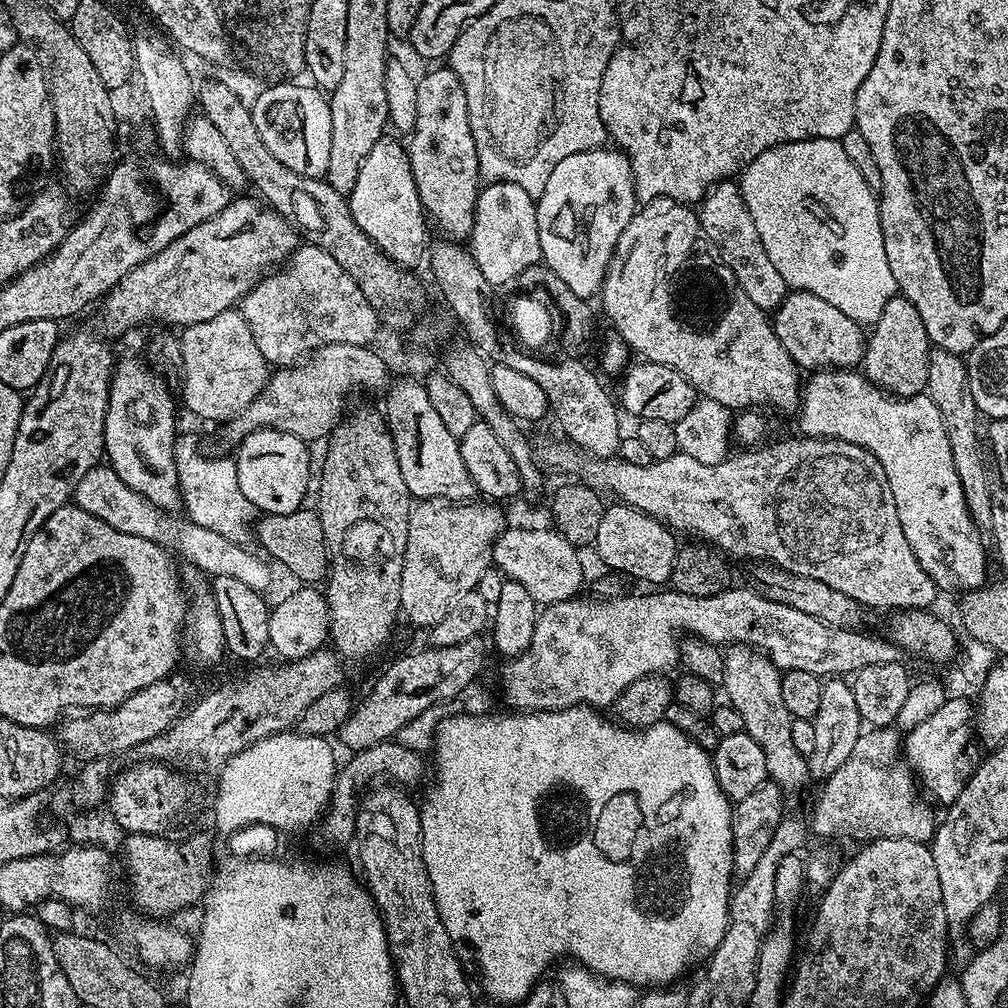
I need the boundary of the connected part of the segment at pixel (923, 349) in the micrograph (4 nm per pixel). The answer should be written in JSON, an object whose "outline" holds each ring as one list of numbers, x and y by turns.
{"outline":[[898,294,886,302,882,318,871,329,866,340,862,372,872,384,885,388,896,398,921,395,927,389,926,374,930,374,930,341,914,302]]}

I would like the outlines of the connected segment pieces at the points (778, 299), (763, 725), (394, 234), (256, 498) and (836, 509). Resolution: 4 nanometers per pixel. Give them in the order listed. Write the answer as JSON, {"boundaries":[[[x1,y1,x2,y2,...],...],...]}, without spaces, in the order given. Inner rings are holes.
{"boundaries":[[[735,179,721,180,706,193,698,204,700,225,706,238,712,243,720,261,734,274,738,286,754,302,754,306,765,310,774,310,788,295,788,283,778,274,774,262,770,262,770,254,766,254,766,246,762,246,762,238,754,227,754,218,750,218,750,210,746,210,746,202,740,193,740,185]],[[746,644,731,645,724,652,723,691,728,695,725,696,727,703,738,710,738,714,742,714,744,731,750,734,750,738,754,738,762,750,769,777,784,790,800,788,809,782,808,761,805,756,798,754,798,749,790,739,793,718,782,699,782,672,775,662]],[[385,134,378,142,374,142,370,154,366,154,366,162,362,162,362,170,358,170,358,182,354,182,354,190,347,193,346,199,354,222,358,222,358,230,362,230,362,234,366,234,366,238,370,238,370,242,374,242,374,246,381,248,395,264,412,270,417,267,415,264,423,256,425,259,426,249,430,244,429,225,426,223,426,213,418,198,418,186,414,186,414,174,408,161,408,149,403,143,399,144,398,141,391,140,390,136]],[[260,428,257,432,251,432,245,440,239,441,234,459,237,464,238,483,242,493,254,504,260,514,273,516,274,514,290,514,305,507,304,495,308,492,308,479,313,479,312,456,308,453,309,445,302,438,294,434,286,434,282,430,273,428]],[[801,435,800,440,780,440,777,444,765,443,763,446,744,450,741,456,729,455,720,464,707,464,690,458,685,452,677,451,665,460,653,460,647,466,634,466,630,462,619,458,588,458,585,459,584,476,588,487,595,488,601,494,613,492,615,499,621,504,628,504,631,508,642,510,648,516,664,521,669,528,679,530,685,528,688,532,697,532,697,537,707,538,721,553,729,557,741,556,747,562,767,562,777,564,780,568,790,570,794,574,802,574,806,578,818,578,818,582,826,582,826,586,834,586,834,590,842,590,842,594,854,598,865,609,888,608,899,610,902,608,933,607,938,589,936,583,922,570,918,558,914,558,914,550,910,550,910,542,906,542,906,534,902,534,902,522,898,522,898,506,894,506,894,494,890,494,890,482,886,478,886,470,882,470,882,462,874,458,874,454,863,443,851,444,845,440,825,440,819,436]]]}

